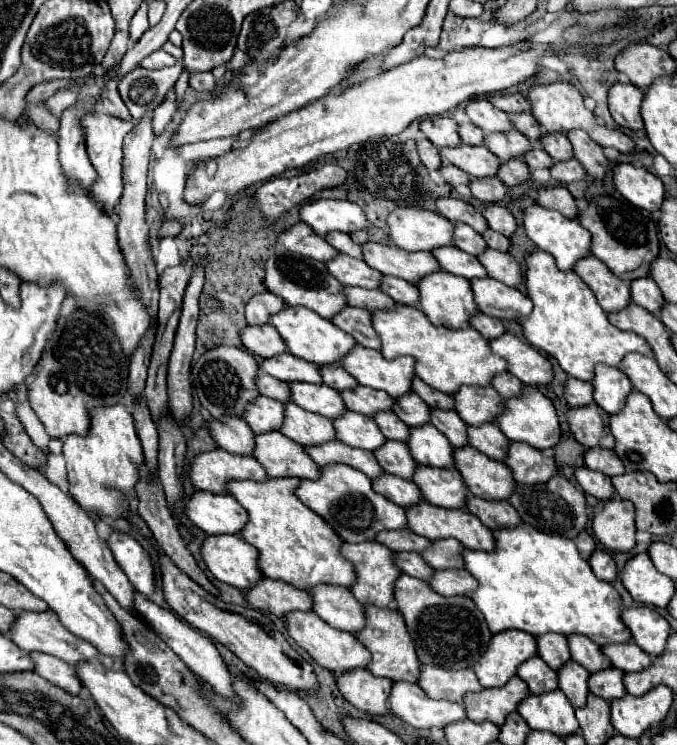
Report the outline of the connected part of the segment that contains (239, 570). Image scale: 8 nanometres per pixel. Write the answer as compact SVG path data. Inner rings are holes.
M208 535L200 555L210 573L222 583L248 589L260 579L260 569L256 567L258 553L240 535Z

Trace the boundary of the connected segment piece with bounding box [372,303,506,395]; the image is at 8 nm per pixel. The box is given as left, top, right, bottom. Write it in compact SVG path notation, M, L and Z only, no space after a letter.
M394 305L392 309L372 311L372 327L380 337L380 353L384 359L410 355L416 359L414 373L430 387L452 395L460 385L488 385L490 379L506 371L504 359L488 351L488 341L474 329L448 329L428 323L416 307Z

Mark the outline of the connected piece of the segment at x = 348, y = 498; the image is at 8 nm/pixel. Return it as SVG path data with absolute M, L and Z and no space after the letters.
M324 465L320 467L318 479L302 479L296 487L294 495L310 507L316 515L320 515L342 541L346 543L360 543L360 541L372 541L374 535L382 529L402 529L406 527L406 513L400 505L394 505L392 501L384 499L382 495L376 495L372 491L372 483L366 475L360 475L360 471L352 471L348 465Z

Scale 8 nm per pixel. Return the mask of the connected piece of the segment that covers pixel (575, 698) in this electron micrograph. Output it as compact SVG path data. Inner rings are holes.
M576 661L564 663L556 673L558 673L558 685L562 693L570 699L572 707L584 707L586 697L588 697L588 675L590 673Z

